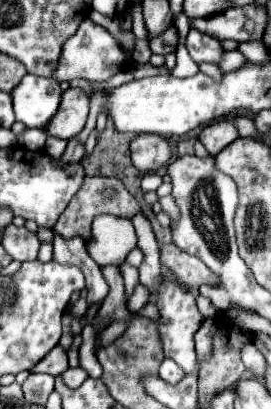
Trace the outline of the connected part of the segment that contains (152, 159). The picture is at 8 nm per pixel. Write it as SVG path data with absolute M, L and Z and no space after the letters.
M141 133L131 139L131 161L141 173L155 173L171 159L171 145L155 133Z

